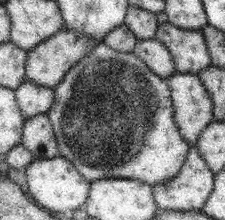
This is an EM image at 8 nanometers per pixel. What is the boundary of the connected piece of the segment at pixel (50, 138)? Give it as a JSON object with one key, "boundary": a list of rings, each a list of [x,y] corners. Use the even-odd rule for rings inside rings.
{"boundary":[[[45,113],[26,119],[21,145],[32,152],[35,159],[51,159],[60,155],[52,122]]]}

